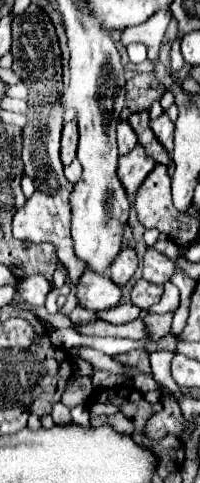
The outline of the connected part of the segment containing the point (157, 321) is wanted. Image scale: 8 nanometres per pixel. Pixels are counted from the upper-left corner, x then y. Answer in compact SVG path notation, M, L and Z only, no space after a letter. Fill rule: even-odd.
M174 312L163 315L148 314L144 320L147 326L147 334L150 340L157 340L170 333Z

